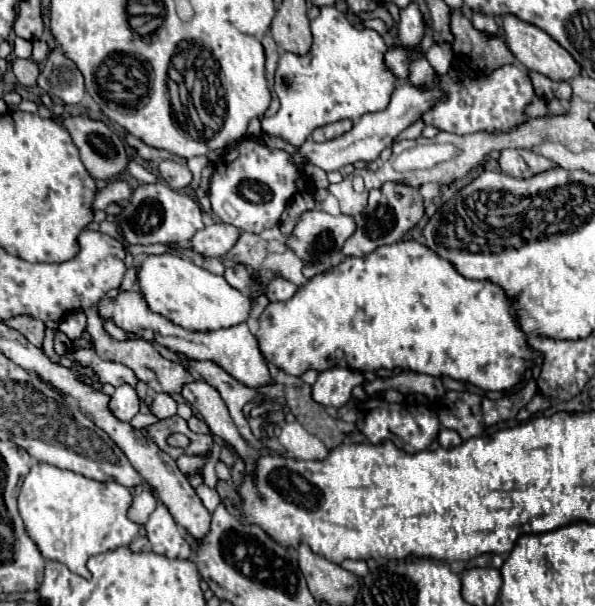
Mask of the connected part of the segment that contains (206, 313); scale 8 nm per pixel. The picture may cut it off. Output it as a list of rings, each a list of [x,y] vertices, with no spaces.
[[[173,253],[149,255],[139,267],[141,293],[151,311],[193,331],[215,331],[245,323],[251,313],[251,297],[233,289],[223,275],[213,275]]]

